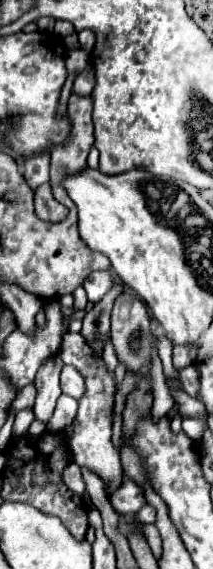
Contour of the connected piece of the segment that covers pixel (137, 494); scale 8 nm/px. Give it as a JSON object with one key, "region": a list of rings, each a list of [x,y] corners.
{"region":[[[124,479],[120,487],[114,491],[114,495],[110,497],[110,503],[114,511],[122,515],[132,515],[146,505],[146,499],[144,499],[144,491],[132,479]]]}

